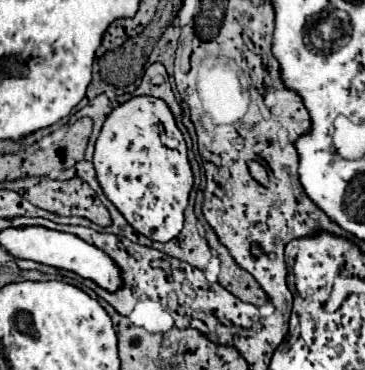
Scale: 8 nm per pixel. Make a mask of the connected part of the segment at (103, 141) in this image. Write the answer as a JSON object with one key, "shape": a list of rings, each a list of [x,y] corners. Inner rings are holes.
{"shape":[[[135,96],[117,106],[107,116],[107,124],[103,124],[103,130],[95,142],[95,170],[107,198],[139,234],[157,242],[169,242],[181,232],[189,192],[193,188],[193,170],[187,160],[183,134],[177,128],[173,112],[165,100],[153,96]]]}

